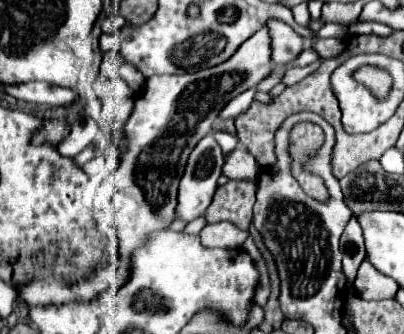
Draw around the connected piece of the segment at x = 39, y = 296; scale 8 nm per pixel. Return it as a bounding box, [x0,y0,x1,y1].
[27,28,271,306]

